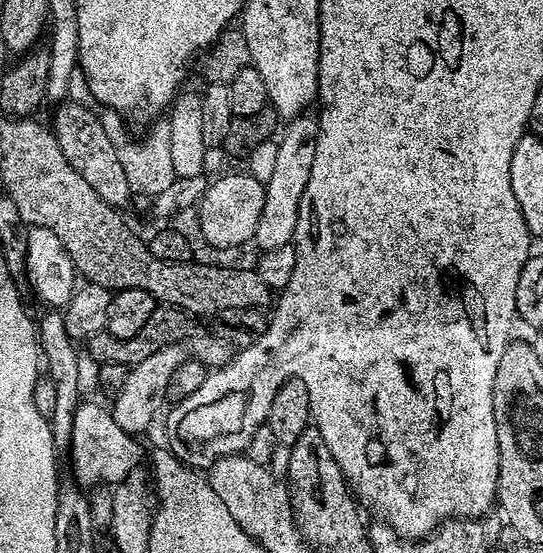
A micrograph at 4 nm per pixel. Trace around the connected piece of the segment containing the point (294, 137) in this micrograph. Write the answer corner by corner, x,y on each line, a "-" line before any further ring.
301,115
289,120
281,130
282,142
274,153
274,166
270,169
270,178
265,178
264,181
264,207
252,240
254,245
259,245
262,253
276,251
276,247
284,247
294,240
300,199
304,195
304,187
308,187
308,175
312,175
312,163
316,160
318,118
314,115
308,116

